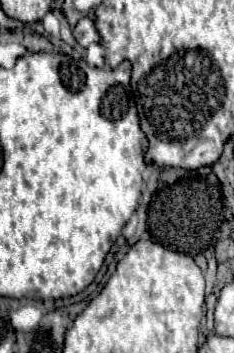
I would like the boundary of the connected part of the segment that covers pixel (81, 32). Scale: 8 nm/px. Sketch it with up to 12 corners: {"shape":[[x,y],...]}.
{"shape":[[81,18],[73,36],[81,46],[101,40],[95,22]]}

